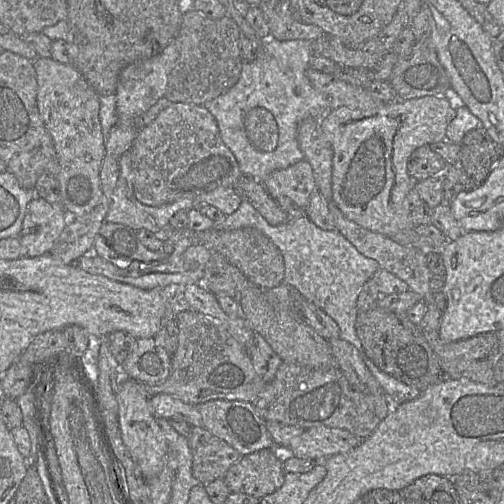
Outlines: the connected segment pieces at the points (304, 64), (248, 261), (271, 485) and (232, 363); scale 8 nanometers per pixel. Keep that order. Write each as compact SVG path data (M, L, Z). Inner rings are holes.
M261 39L256 58L251 62L243 61L237 83L224 94L203 104L215 118L221 139L235 156L242 175L262 182L273 171L304 159L297 137L299 124L309 117L322 118L332 109L328 99L312 86L306 76L313 57L313 41ZM256 107L270 111L277 122L279 138L273 151L256 149L246 135L245 116Z
M240 228L231 231L206 230L194 233L193 245L201 245L212 253L222 255L238 268L249 282L262 289L271 289L284 283L285 263L279 248L255 228Z
M282 448L262 449L242 456L225 473L223 480L231 492L263 498L282 487L285 480Z
M186 308L176 315L175 323L179 331L178 346L172 355L170 375L163 382L145 385L149 396L161 393L170 394L192 405L210 400L252 402L264 389L268 382L256 373L247 349L231 335L219 320Z

